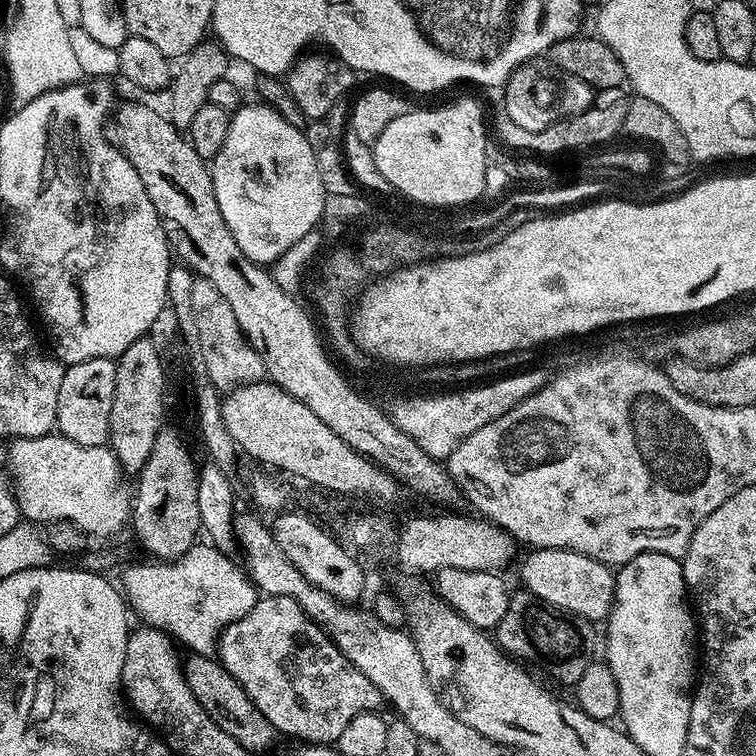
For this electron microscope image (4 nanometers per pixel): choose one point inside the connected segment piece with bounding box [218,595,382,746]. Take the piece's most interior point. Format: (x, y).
(291, 670)

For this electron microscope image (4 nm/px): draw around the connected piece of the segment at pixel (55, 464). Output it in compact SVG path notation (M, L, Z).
M59 434L36 436L31 440L25 436L13 439L7 445L8 465L6 471L10 477L16 505L20 507L21 517L25 521L69 520L74 522L89 537L112 536L130 520L130 488L124 485L125 469L120 467L118 458L108 446L78 446L70 438Z

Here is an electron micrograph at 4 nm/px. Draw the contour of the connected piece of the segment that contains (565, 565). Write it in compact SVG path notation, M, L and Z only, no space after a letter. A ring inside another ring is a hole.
M533 548L527 554L529 556L520 564L523 591L561 612L593 622L607 621L616 596L616 577L609 565L565 548Z

